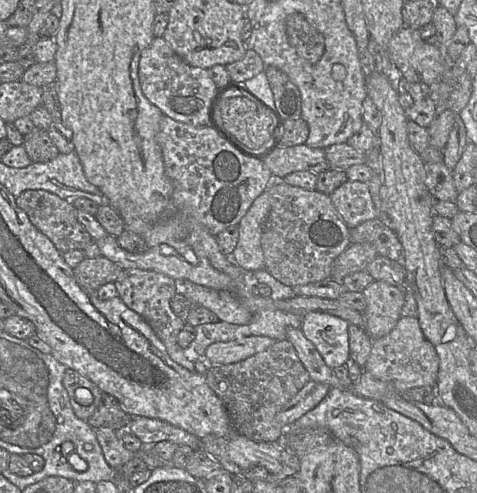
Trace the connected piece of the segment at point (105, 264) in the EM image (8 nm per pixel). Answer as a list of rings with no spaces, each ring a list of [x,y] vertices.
[[[101,255],[96,258],[85,257],[73,269],[73,273],[83,287],[97,290],[107,283],[114,283],[123,270],[120,265]]]

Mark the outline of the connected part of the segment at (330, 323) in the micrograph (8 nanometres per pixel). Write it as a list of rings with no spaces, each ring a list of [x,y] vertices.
[[[310,312],[302,317],[301,330],[331,369],[345,365],[350,357],[349,324],[325,312]]]

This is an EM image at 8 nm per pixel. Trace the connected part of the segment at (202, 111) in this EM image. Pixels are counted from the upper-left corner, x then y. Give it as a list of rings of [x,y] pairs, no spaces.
[[[155,37],[142,51],[139,60],[139,82],[144,96],[164,115],[193,126],[208,126],[208,107],[217,85],[210,77],[208,69],[187,64],[163,37]]]

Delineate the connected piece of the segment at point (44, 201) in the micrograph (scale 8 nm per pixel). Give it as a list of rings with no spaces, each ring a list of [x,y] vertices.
[[[26,190],[16,198],[16,204],[27,214],[30,222],[51,240],[61,254],[75,249],[84,250],[94,242],[90,234],[78,221],[77,210],[68,200],[46,190]]]

